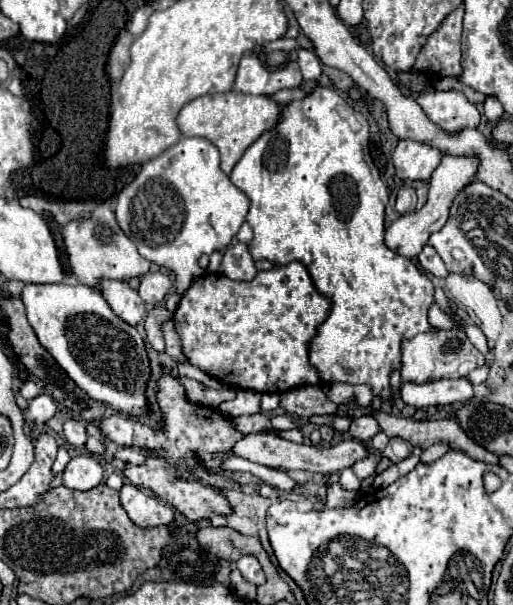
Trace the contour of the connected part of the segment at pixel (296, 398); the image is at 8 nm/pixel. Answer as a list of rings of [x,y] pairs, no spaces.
[[[309,385],[285,393],[285,411],[309,419],[313,415],[337,415],[339,405],[329,401],[319,385]]]

